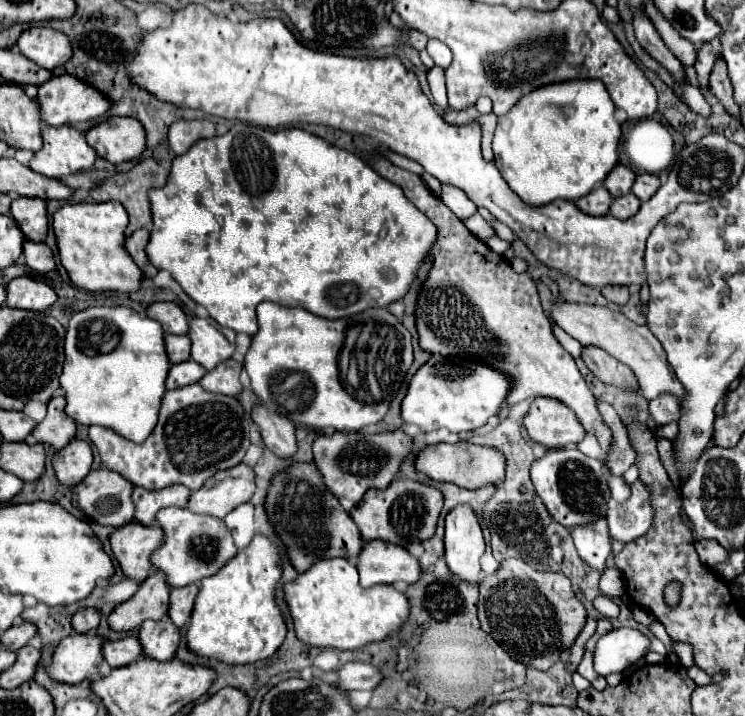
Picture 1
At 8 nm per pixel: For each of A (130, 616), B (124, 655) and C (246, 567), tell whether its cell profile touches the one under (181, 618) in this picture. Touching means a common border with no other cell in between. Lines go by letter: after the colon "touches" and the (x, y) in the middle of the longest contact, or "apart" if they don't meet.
A: touches (169, 602)
B: apart
C: touches (194, 604)

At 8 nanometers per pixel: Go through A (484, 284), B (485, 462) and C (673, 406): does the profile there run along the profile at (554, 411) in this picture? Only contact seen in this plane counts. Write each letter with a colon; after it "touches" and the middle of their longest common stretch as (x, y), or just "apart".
A: touches (565, 406)
B: apart
C: apart

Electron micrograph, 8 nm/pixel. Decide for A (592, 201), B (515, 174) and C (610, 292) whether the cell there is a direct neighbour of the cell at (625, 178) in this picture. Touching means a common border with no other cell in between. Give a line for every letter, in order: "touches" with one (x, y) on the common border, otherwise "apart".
A: touches (607, 190)
B: touches (609, 173)
C: apart

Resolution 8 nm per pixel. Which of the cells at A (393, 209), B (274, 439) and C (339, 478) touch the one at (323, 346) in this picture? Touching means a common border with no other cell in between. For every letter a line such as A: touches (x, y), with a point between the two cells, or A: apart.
A: touches (293, 306)
B: touches (277, 412)
C: touches (347, 431)

